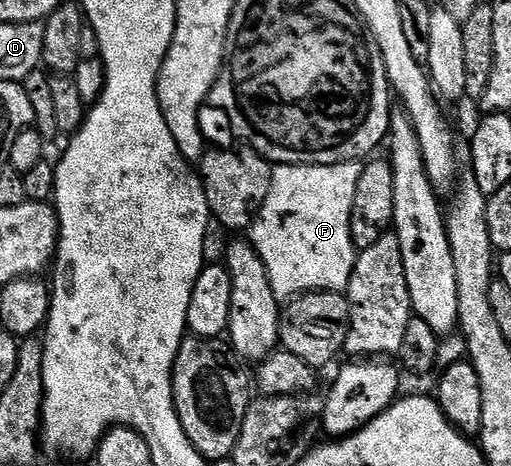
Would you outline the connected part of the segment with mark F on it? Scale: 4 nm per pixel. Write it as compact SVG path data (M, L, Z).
M361 161L341 162L331 166L278 164L273 167L268 200L264 200L253 226L250 227L248 240L260 256L268 272L272 292L279 300L297 298L299 294L311 294L317 290L345 291L354 271L354 261L359 256L352 240L350 217L354 211L356 184L360 180L362 168Z

